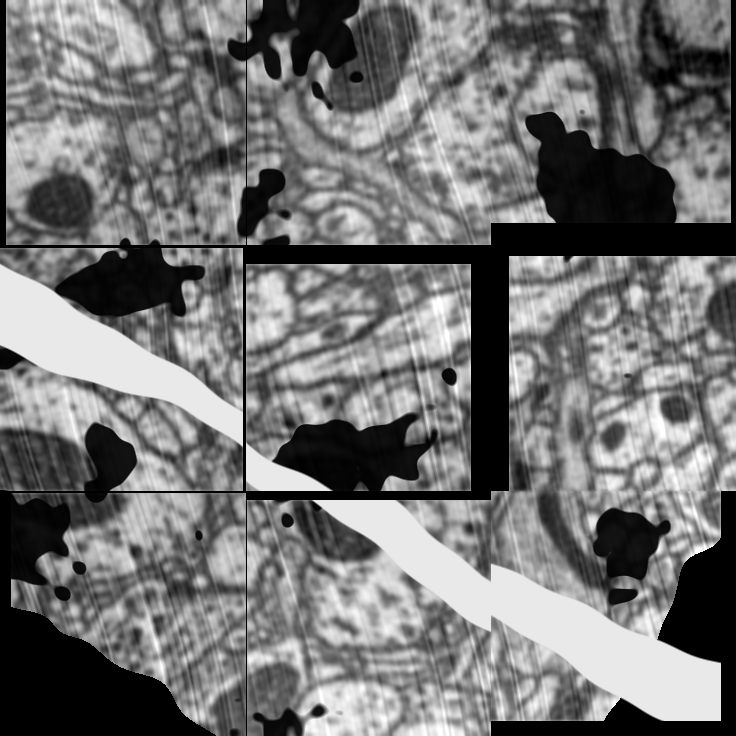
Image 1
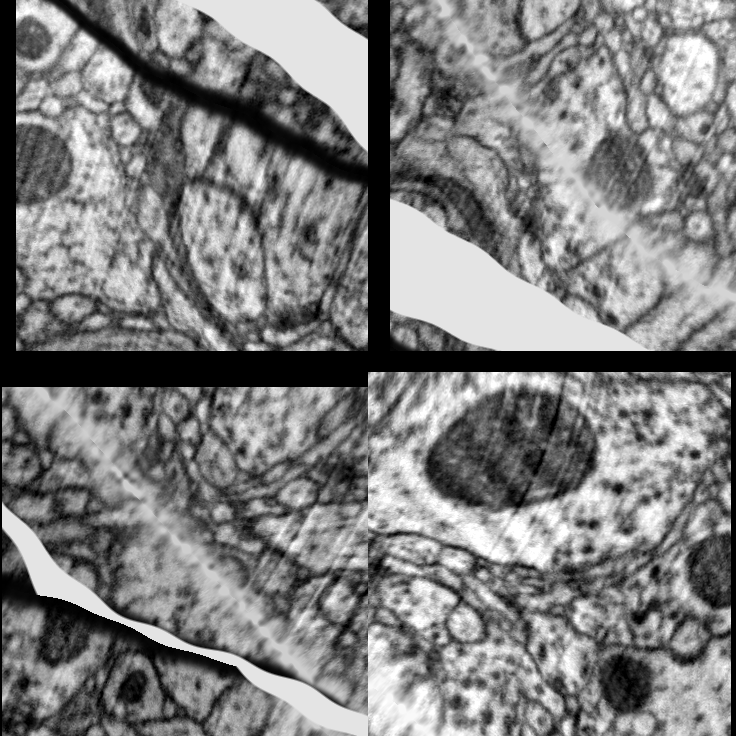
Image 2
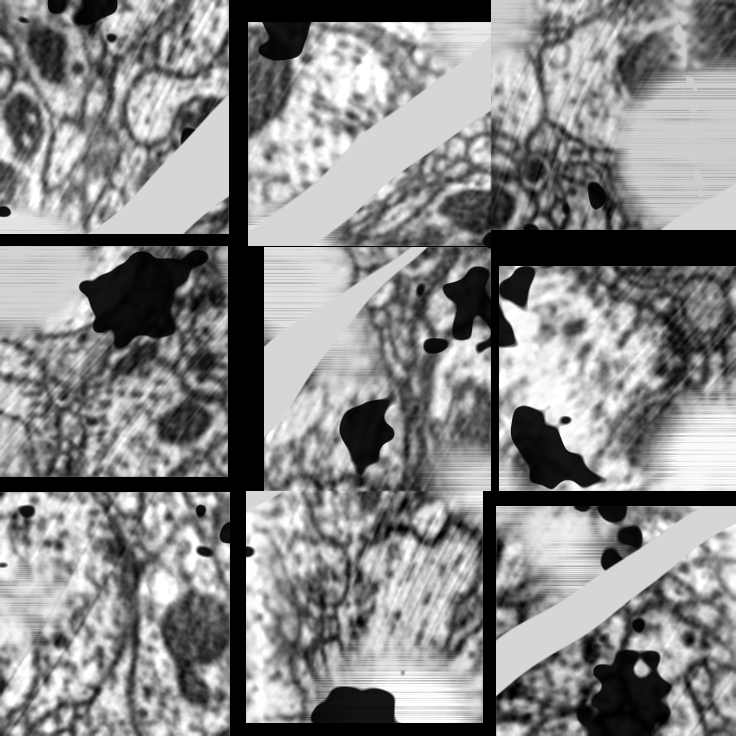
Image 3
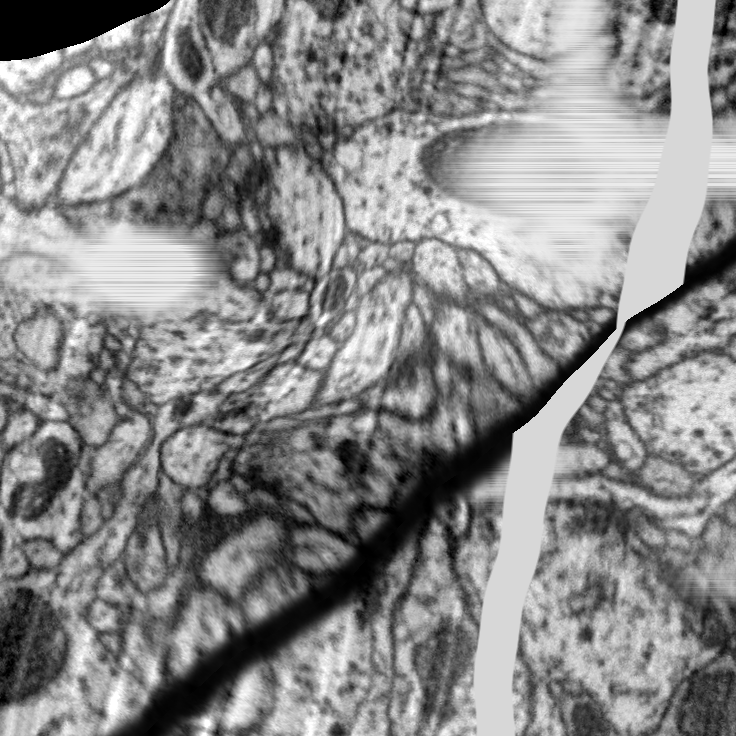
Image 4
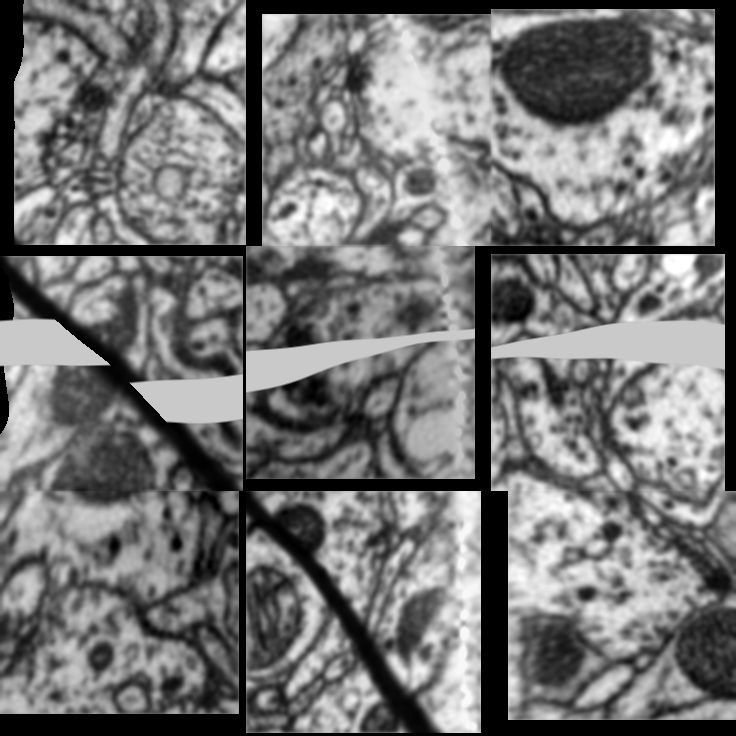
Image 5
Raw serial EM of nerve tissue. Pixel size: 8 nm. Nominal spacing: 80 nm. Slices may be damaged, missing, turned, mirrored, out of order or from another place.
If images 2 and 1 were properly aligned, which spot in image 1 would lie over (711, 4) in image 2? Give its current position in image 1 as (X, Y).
(204, 609)

